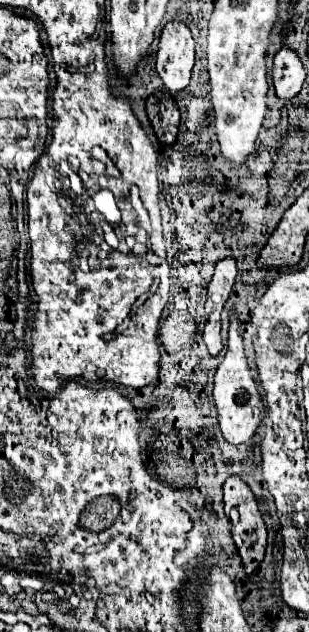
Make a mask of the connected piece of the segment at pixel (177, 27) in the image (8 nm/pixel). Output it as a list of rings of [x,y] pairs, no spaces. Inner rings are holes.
[[[182,20],[168,22],[160,32],[156,72],[160,74],[166,90],[178,94],[190,82],[194,66],[194,38]]]

